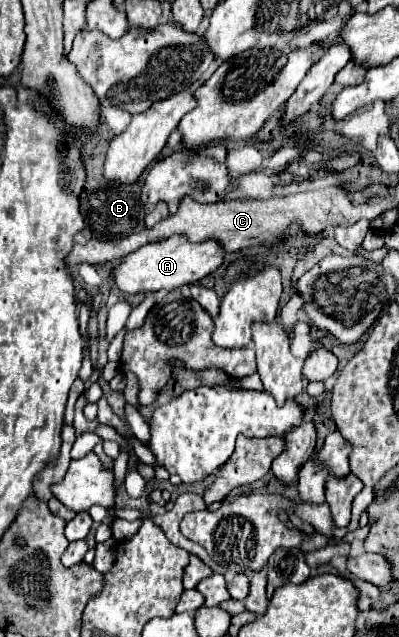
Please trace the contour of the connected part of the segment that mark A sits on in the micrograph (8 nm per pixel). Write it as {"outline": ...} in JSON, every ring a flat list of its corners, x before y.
{"outline":[[174,235,164,239,164,243,148,243,140,251,130,253,114,267,110,277,114,279,114,285,126,295,172,291,172,289,180,289,182,285,198,283,202,277,216,271,222,265,222,257,224,251,216,241,204,241,198,245,198,243,190,243,182,235]]}

